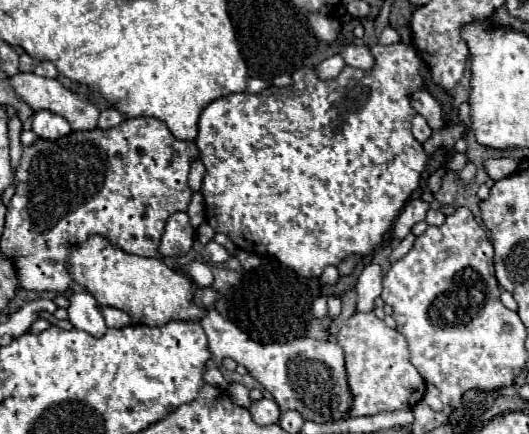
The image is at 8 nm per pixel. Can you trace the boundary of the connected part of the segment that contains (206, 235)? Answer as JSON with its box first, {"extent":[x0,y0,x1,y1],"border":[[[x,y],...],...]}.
{"extent":[196,223,216,245],"border":[[[202,223],[202,225],[198,227],[198,231],[196,231],[196,239],[198,239],[202,245],[210,243],[210,241],[214,239],[214,235],[216,235],[216,231],[214,231],[208,223]]]}

